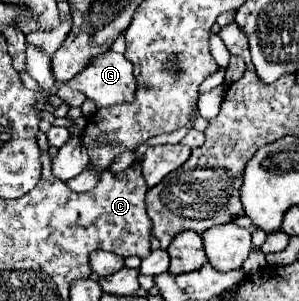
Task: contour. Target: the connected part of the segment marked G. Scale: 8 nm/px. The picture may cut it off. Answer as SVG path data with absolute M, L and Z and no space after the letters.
M103 52L91 64L67 82L73 90L83 92L97 108L111 108L115 104L129 104L135 98L133 64L115 52Z

